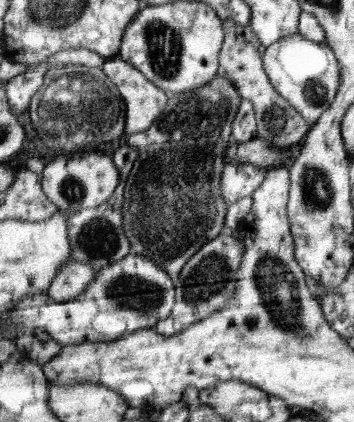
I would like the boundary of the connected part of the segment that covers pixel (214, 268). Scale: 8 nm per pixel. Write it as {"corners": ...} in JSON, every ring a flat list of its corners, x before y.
{"corners":[[232,234,219,235,204,244,185,264,179,272,177,285,178,302,174,304,171,315,153,329,155,333,165,337,173,337,183,333,193,324,202,322,210,315,223,310,234,298,238,288,238,270,245,256,245,245]]}

